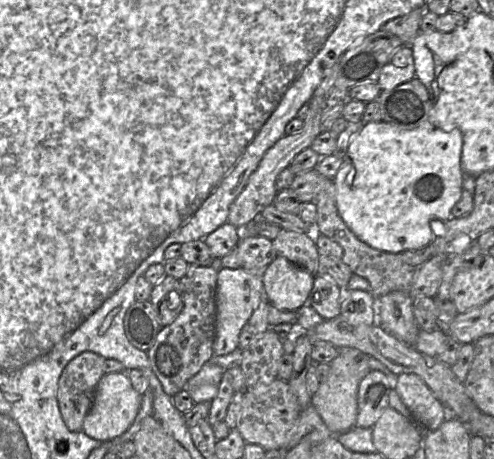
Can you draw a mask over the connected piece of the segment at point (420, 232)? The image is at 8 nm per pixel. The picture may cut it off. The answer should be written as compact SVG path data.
M385 123L366 124L351 141L344 156L343 164L334 178L337 207L341 218L361 241L377 250L401 253L406 250L417 250L429 245L436 237L431 229L431 221L439 220L445 223L450 217L453 217L451 210L461 198L464 189L463 169L461 166L462 148L463 137L461 131L458 129L452 129L450 131L444 131L438 128L405 130Z

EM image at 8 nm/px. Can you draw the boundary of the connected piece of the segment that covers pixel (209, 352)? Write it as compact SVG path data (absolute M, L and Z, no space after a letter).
M190 264L186 274L179 279L184 300L184 308L178 317L169 325L161 327L153 346L147 351L150 366L160 381L164 392L174 397L185 389L187 382L195 376L201 368L214 357L213 344L216 328L216 288L220 267L199 266Z

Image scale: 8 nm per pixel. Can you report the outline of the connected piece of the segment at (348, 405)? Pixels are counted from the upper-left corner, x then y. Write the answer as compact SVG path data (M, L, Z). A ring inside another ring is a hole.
M352 347L338 348L338 355L330 363L328 378L320 383L318 390L312 395L311 405L332 432L339 435L355 427L358 414L358 387L360 380L355 375L355 358L362 352Z

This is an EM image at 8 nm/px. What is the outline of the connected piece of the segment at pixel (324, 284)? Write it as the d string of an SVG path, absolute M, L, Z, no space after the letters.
M315 275L313 288L308 299L311 305L324 320L338 317L341 312L342 288L336 282L324 276Z

